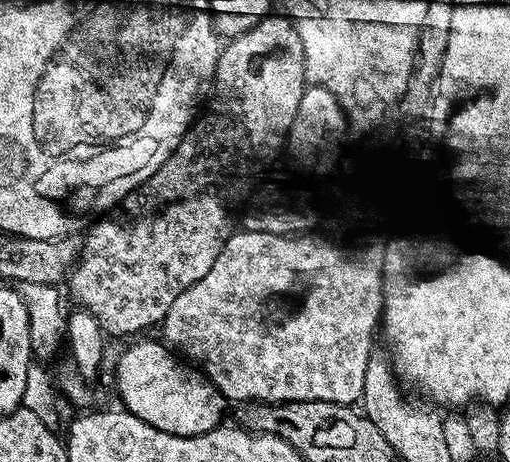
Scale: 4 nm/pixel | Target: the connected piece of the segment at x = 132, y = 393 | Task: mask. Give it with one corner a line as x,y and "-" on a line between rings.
136,339
132,346
116,361
116,389
127,412
138,419
179,437
193,437
221,428
228,398
218,391
199,368
191,364
179,365
177,354
167,344

